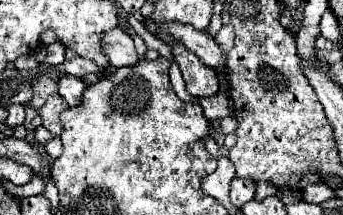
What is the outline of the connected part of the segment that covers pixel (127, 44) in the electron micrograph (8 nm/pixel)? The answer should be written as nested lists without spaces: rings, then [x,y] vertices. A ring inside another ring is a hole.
[[[114,27],[106,35],[102,35],[102,51],[108,57],[110,65],[116,69],[138,63],[138,55],[136,55],[132,37],[126,35],[120,27]]]

